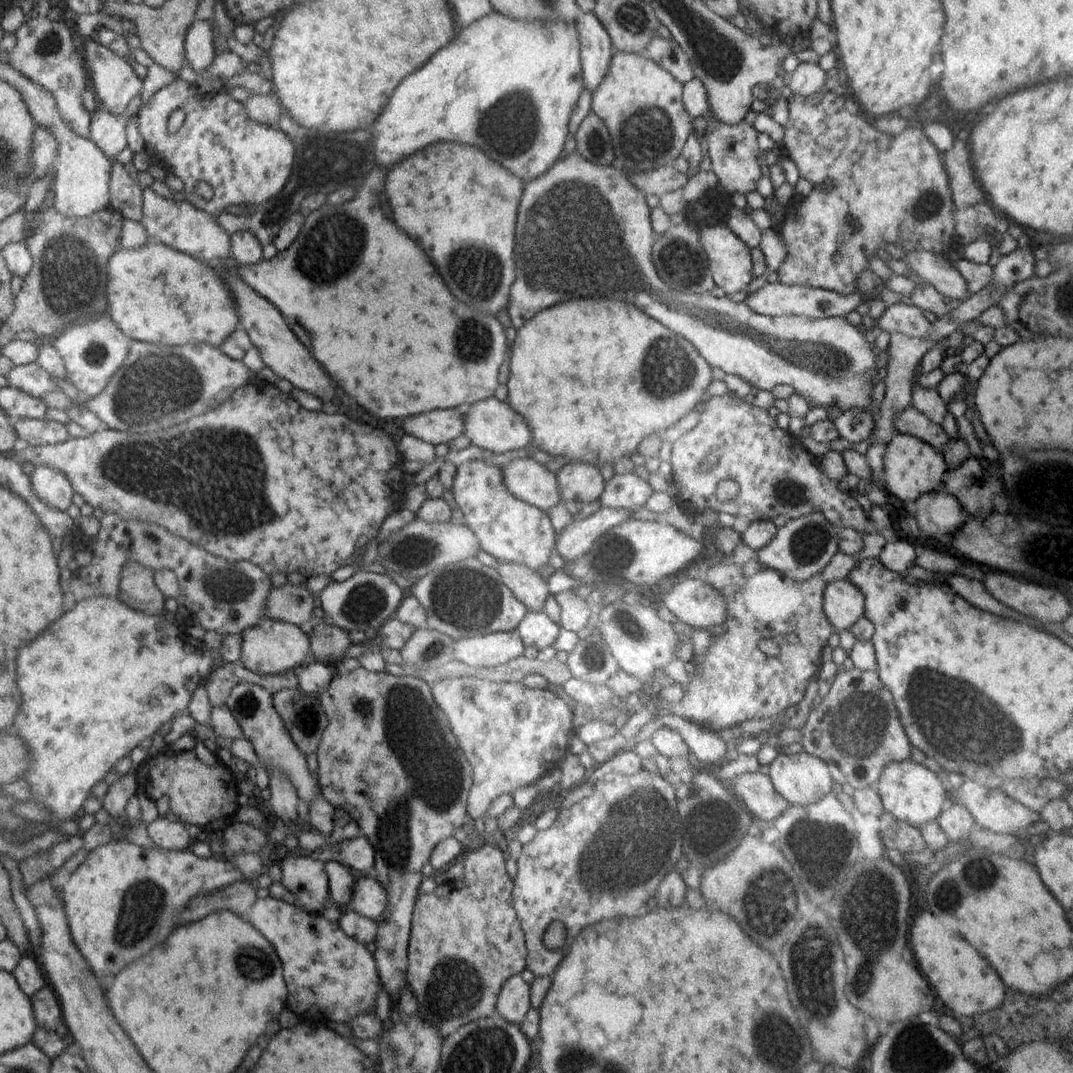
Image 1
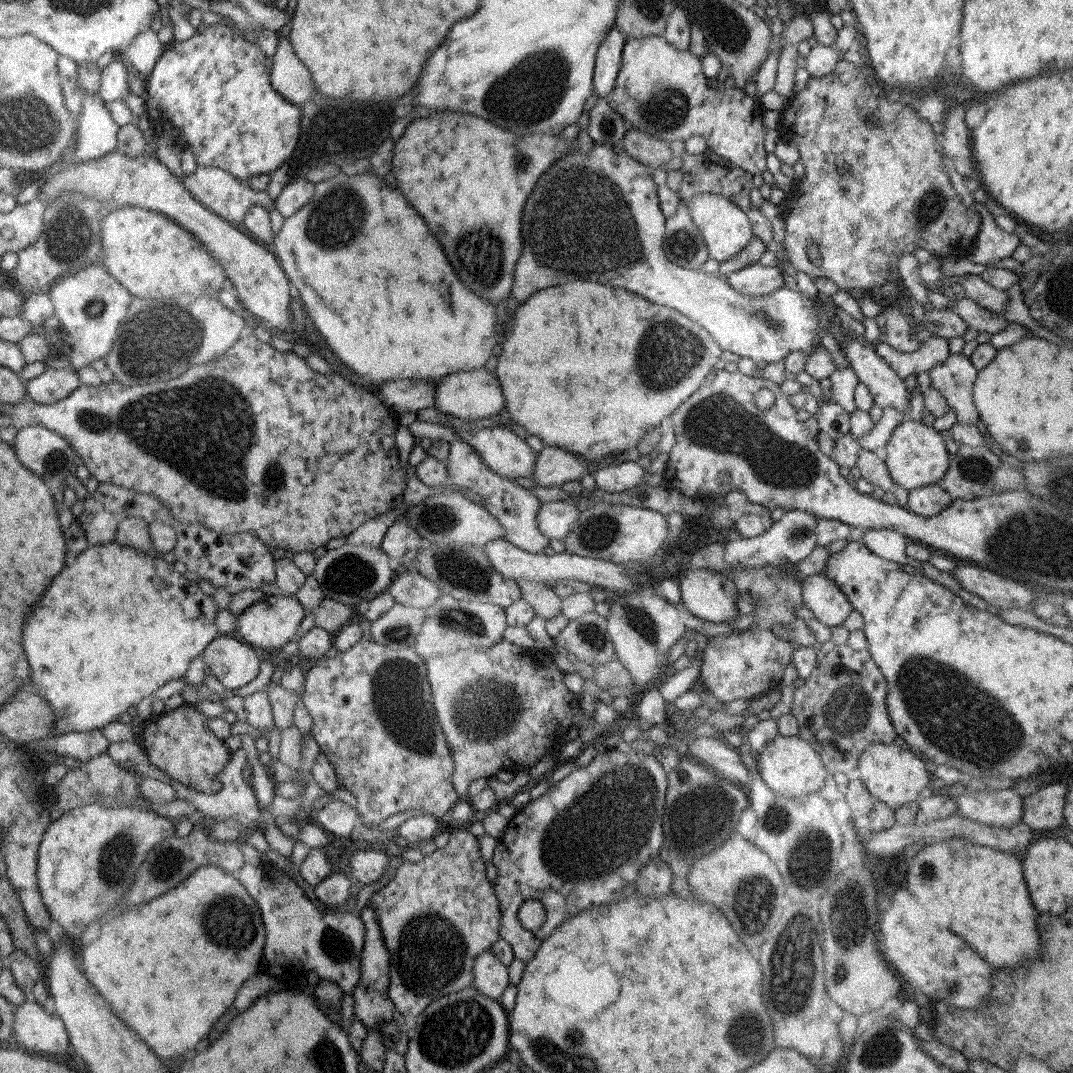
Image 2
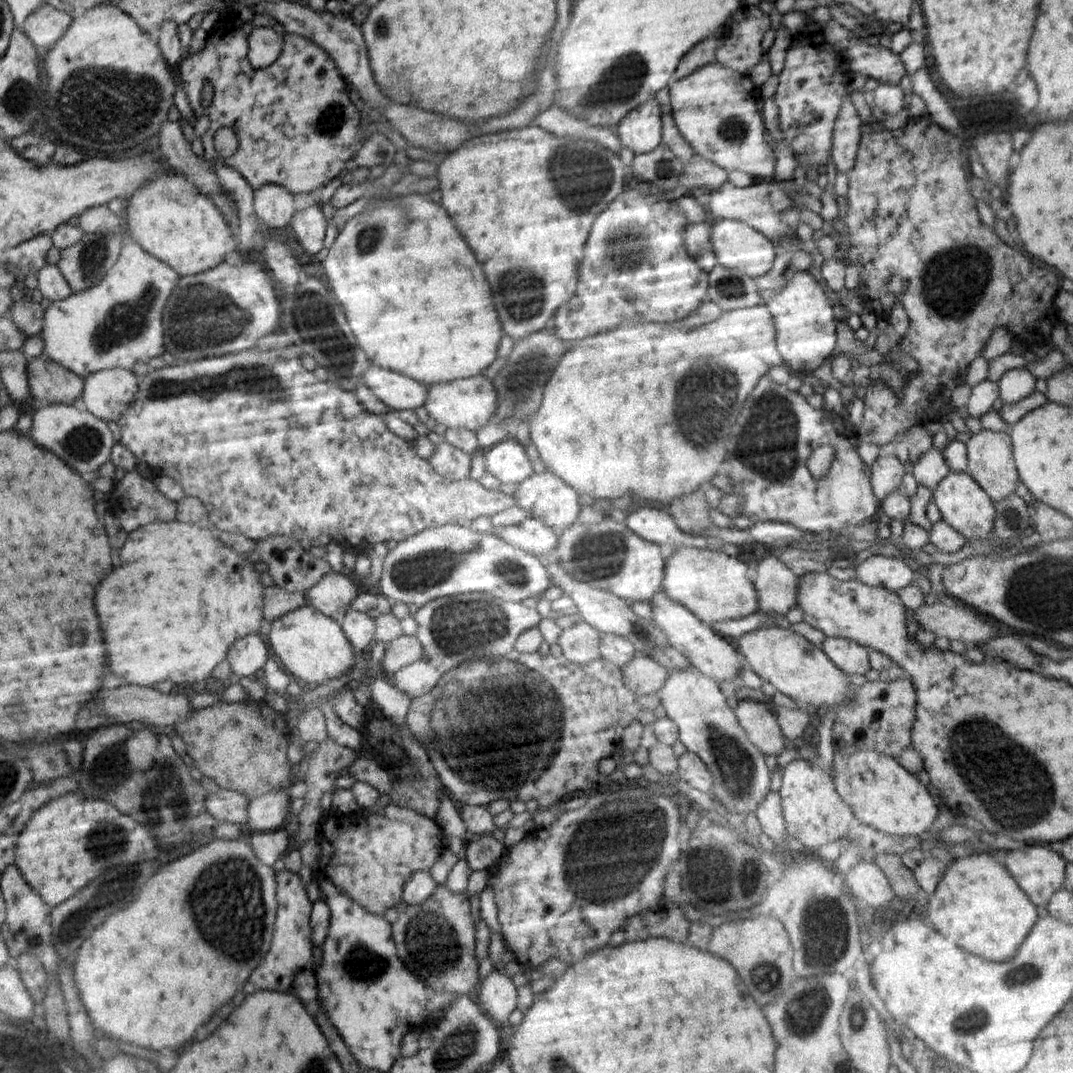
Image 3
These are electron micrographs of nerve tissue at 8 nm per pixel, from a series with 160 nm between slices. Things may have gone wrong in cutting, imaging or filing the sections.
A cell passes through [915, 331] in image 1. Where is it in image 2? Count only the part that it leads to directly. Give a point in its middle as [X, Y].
[947, 324]

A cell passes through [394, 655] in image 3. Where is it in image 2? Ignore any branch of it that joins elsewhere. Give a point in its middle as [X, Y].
[398, 629]

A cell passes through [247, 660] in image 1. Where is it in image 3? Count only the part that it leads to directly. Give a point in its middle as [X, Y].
[313, 648]

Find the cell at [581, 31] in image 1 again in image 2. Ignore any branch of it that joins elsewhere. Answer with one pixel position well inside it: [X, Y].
[608, 60]

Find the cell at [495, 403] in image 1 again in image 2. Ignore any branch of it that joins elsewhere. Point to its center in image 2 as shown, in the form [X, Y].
[477, 395]

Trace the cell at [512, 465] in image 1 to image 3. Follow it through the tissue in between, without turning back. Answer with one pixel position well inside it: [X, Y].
[508, 460]

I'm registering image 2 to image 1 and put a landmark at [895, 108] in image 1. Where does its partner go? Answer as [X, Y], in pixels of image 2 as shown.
[909, 94]

